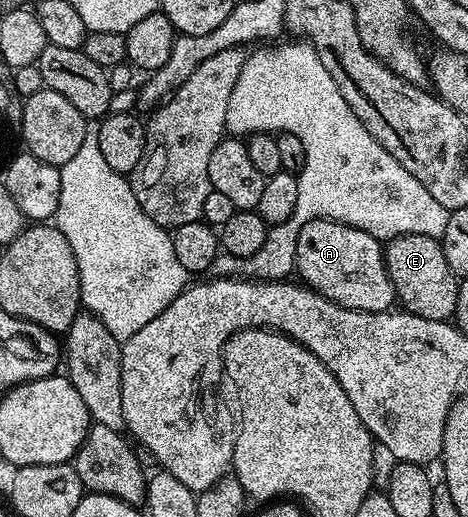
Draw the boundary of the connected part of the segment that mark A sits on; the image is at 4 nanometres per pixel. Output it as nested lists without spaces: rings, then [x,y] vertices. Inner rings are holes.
[[[313,219],[301,224],[296,231],[296,275],[305,286],[328,297],[336,305],[353,311],[388,311],[395,306],[396,296],[390,274],[386,268],[386,253],[383,240],[372,237],[360,229],[331,219]]]

